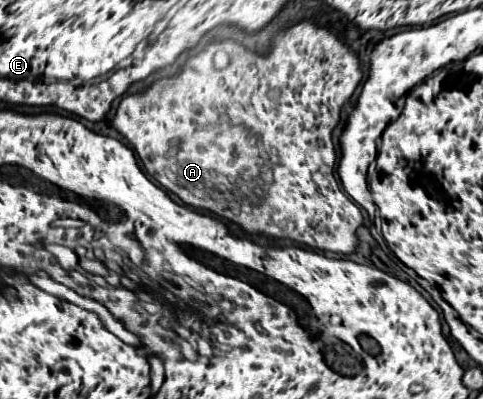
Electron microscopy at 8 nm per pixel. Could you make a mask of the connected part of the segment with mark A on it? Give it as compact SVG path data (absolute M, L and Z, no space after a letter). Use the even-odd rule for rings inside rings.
M306 20L306 22L300 22L300 24L296 24L296 26L294 26L294 28L290 28L290 30L286 30L286 32L284 32L284 34L280 34L280 36L278 36L278 38L276 38L276 42L274 42L274 46L272 46L272 52L270 52L270 56L266 56L266 58L264 58L264 56L254 56L254 52L248 52L248 50L246 50L246 52L244 52L244 48L242 48L242 46L240 46L240 44L238 44L238 42L232 42L232 40L228 40L228 42L212 42L212 44L208 44L208 46L206 46L206 50L204 50L204 52L202 52L202 54L200 54L200 58L198 58L198 60L196 60L196 62L194 62L194 60L190 60L190 62L188 62L188 64L186 64L186 63L185 63L185 64L184 64L184 66L183 66L183 67L182 67L182 68L184 68L184 72L182 72L182 74L180 74L180 78L178 78L178 80L180 80L180 82L178 82L178 88L176 88L176 86L174 86L174 84L172 84L172 80L168 80L168 78L174 78L174 76L172 76L172 77L166 77L166 78L162 78L162 79L159 79L159 80L157 80L157 81L155 81L155 82L154 82L154 83L153 83L153 84L152 84L152 85L151 85L151 86L150 86L150 87L149 87L149 88L148 88L148 89L147 89L147 90L146 90L146 92L144 92L144 94L134 94L134 96L124 96L124 98L122 98L122 102L120 102L120 106L118 106L118 110L116 110L116 116L114 116L114 120L112 120L112 124L114 124L114 128L116 128L116 130L118 130L118 132L120 132L120 134L122 134L122 136L124 136L124 138L126 138L126 140L128 140L128 142L130 142L130 144L132 144L132 146L134 146L134 150L136 150L136 152L138 152L138 156L140 156L140 160L142 160L142 164L144 164L144 168L146 168L146 172L148 172L148 174L150 174L150 176L152 176L152 178L154 178L154 180L156 180L156 182L158 182L158 184L160 184L160 186L162 186L162 188L166 188L166 190L168 190L168 192L172 192L172 194L176 194L176 196L178 196L178 198L182 198L182 200L184 200L184 202L186 202L186 204L188 204L188 206L194 206L194 208L206 208L206 210L212 210L212 212L216 212L216 214L218 214L218 216L222 216L222 218L226 218L226 220L230 220L230 222L236 222L236 224L238 224L238 226L242 226L242 228L244 228L244 230L246 230L246 232L248 232L248 234L264 234L264 236L272 236L272 238L288 238L288 240L296 240L296 242L300 242L300 244L306 244L306 246L310 246L310 248L318 248L318 250L324 250L324 252L326 252L326 250L330 250L330 252L340 252L340 254L350 254L350 252L354 252L354 250L356 250L356 246L358 246L358 240L356 240L356 228L358 228L358 226L360 226L360 224L362 224L362 214L360 214L360 208L358 208L358 206L356 206L356 204L354 204L354 202L352 202L352 200L350 200L350 198L348 198L348 196L346 196L346 194L344 194L344 192L340 192L340 188L338 188L338 182L336 182L336 178L334 178L334 164L336 164L336 150L334 150L334 144L332 144L332 130L334 130L334 126L336 126L336 124L338 124L338 120L340 120L340 108L342 108L342 104L346 104L346 102L348 102L348 98L350 98L350 96L352 96L352 92L354 92L354 90L356 90L356 86L358 86L358 82L360 82L360 80L362 80L362 76L364 76L364 70L362 70L362 66L360 66L360 58L358 58L358 56L356 56L356 52L352 52L352 50L350 50L350 48L348 48L348 46L346 46L346 44L344 44L344 42L342 42L342 40L340 40L340 38L338 38L338 36L334 36L334 34L332 34L332 32L330 32L330 30L326 30L326 28L316 28L316 26L314 26L314 24L312 24L312 22L308 22L308 20ZM272 152L276 152L276 156L278 156L278 162L272 162Z

